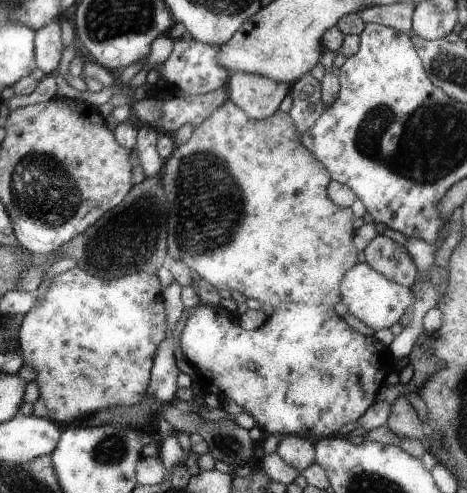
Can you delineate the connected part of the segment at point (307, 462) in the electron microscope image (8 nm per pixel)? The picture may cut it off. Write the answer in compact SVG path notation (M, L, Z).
M300 435L282 436L275 451L286 464L296 468L298 472L315 463L314 443Z

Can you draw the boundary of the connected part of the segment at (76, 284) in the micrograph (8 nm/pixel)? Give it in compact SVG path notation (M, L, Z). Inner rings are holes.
M74 267L52 278L44 298L36 299L19 329L19 347L24 365L28 364L36 371L34 380L40 388L39 399L48 408L49 420L60 425L83 420L100 410L116 406L130 408L144 405L154 356L168 330L160 290L160 280L148 272L102 280L83 268Z

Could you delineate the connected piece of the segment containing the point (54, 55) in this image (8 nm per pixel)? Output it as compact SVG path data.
M51 23L37 31L36 64L45 76L52 76L52 72L58 68L62 50L64 46L60 40L60 24Z

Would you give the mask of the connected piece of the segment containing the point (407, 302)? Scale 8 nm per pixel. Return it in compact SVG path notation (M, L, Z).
M358 263L354 268L350 268L346 278L342 280L341 294L342 303L348 306L348 312L375 331L396 324L415 301L411 288L400 286L397 282L386 278L386 275L378 274L369 263Z

